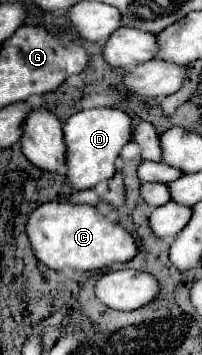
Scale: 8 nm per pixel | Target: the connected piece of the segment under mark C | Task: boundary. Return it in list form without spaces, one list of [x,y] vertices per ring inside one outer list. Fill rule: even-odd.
[[[45,202],[31,214],[27,234],[37,258],[53,270],[63,270],[65,266],[77,270],[101,270],[113,262],[129,262],[139,252],[131,232],[103,216],[91,204]]]

